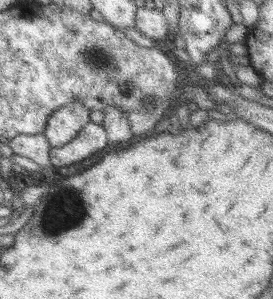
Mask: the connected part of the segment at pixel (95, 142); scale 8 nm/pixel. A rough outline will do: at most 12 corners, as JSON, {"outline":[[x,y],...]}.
{"outline":[[89,121],[67,145],[51,147],[50,164],[66,168],[107,144],[103,125]]}

